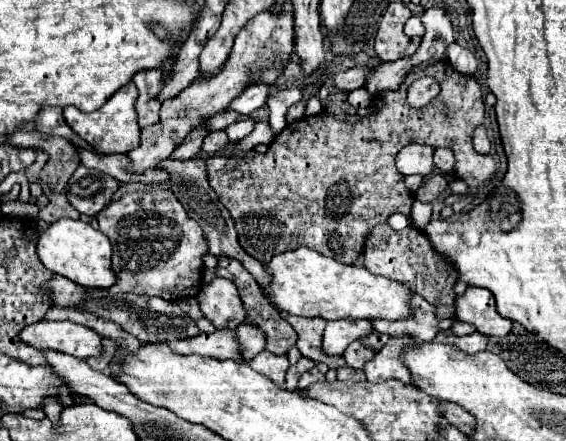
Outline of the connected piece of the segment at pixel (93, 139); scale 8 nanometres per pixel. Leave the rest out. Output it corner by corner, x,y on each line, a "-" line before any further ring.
129,83
127,87
119,89
101,109
85,113
85,111
69,105
63,109
63,117
65,117
67,125
95,149
95,153
101,153
101,155
129,153
131,149
135,149
139,145
139,135
141,135
141,129
139,129
137,117
135,117
135,99
137,99
137,89
133,83

